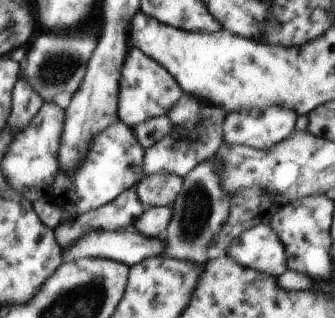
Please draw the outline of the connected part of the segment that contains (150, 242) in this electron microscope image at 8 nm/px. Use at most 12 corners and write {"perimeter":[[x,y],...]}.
{"perimeter":[[95,230],[63,248],[64,263],[107,258],[130,267],[163,257],[161,236]]}

